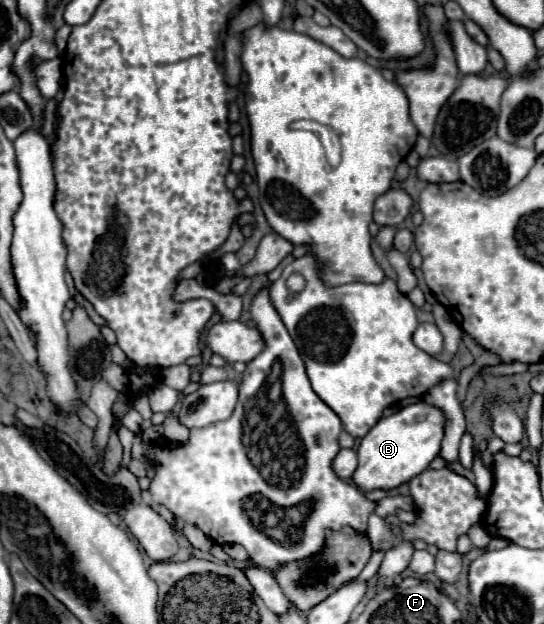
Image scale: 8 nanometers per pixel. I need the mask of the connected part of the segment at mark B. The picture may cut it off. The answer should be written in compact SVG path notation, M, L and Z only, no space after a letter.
M428 401L406 405L394 415L380 419L358 447L358 469L352 475L354 483L362 491L388 491L426 471L430 461L436 459L440 451L440 441L444 437L444 421L444 413Z

